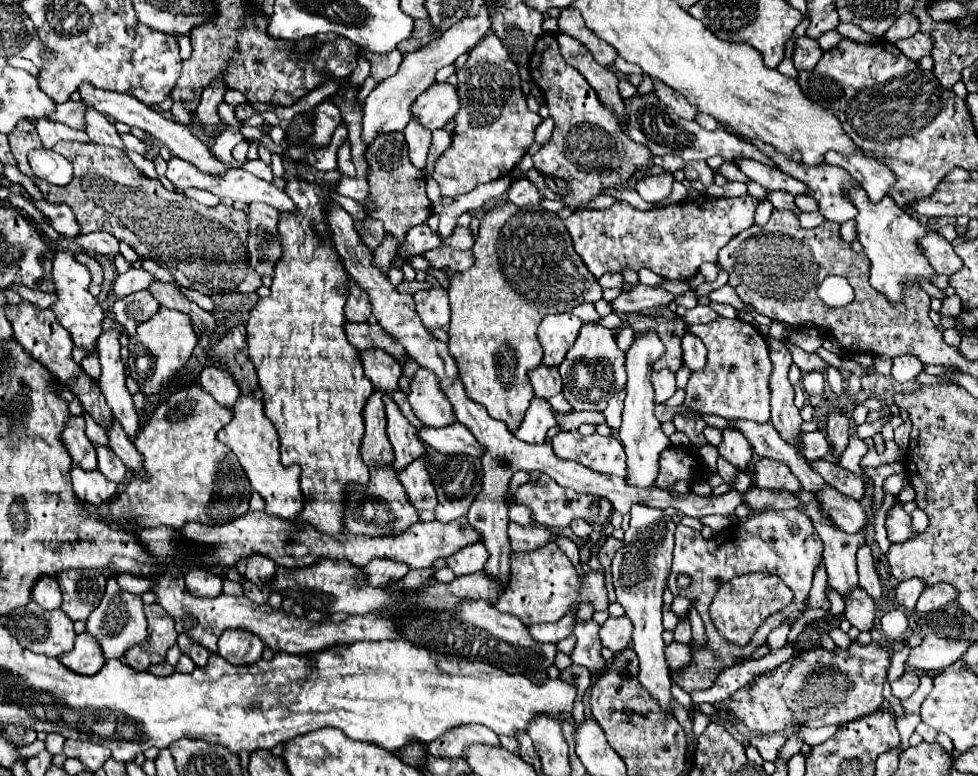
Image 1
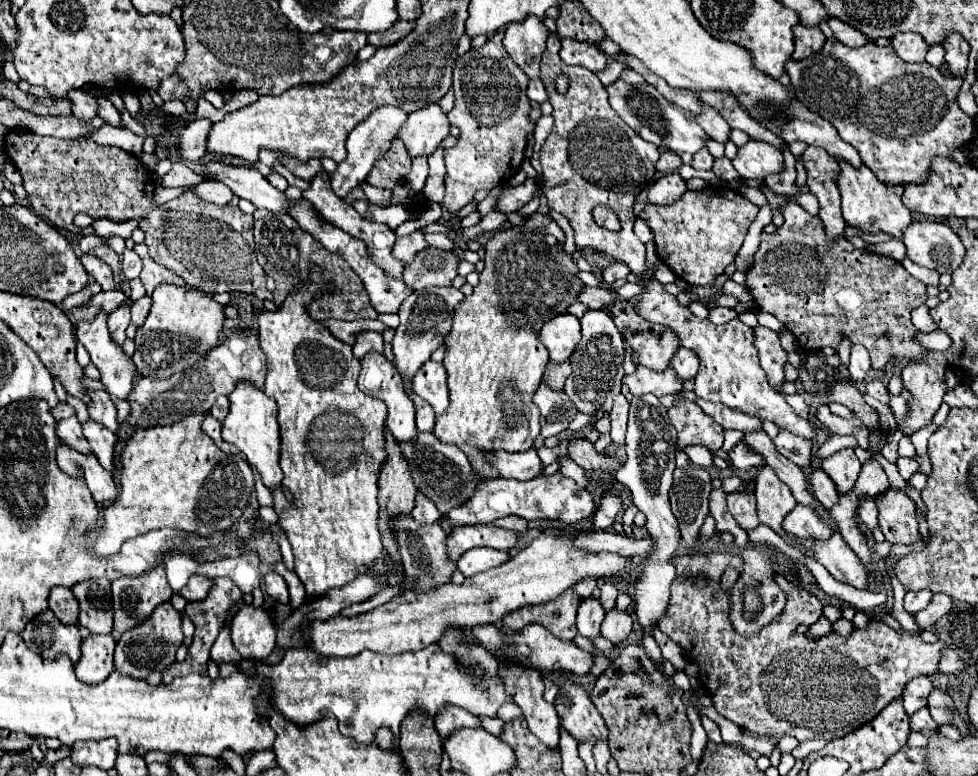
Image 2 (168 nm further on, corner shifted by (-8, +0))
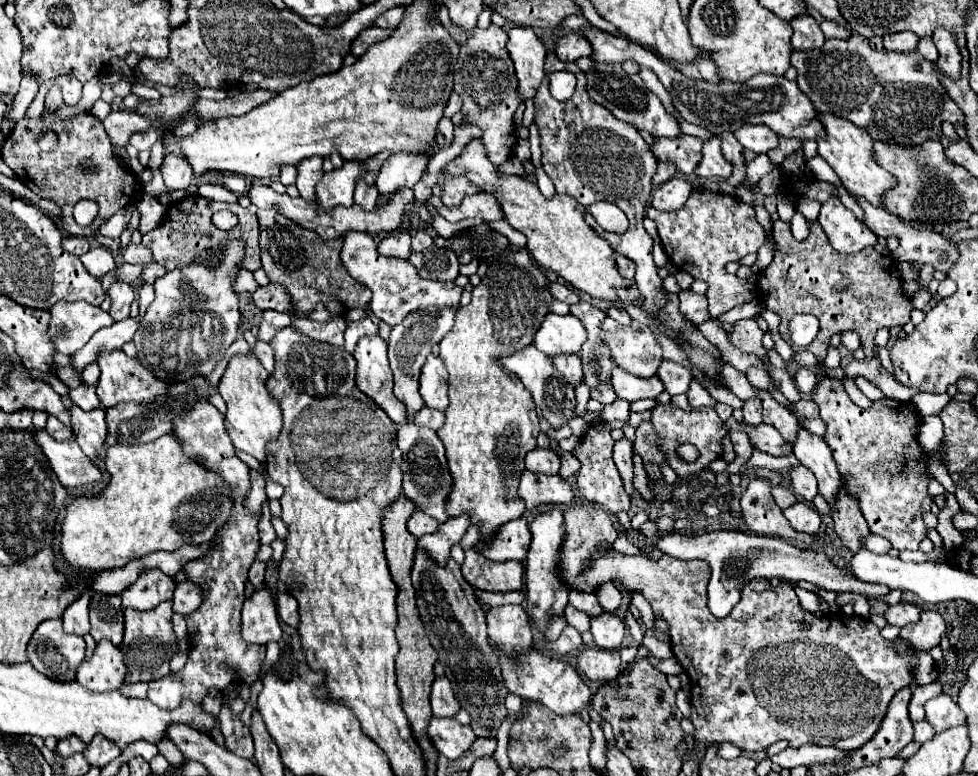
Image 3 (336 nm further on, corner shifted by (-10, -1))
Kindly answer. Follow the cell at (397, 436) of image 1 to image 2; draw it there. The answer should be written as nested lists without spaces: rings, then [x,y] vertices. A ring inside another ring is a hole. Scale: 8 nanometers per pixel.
[[[369,352],[361,358],[361,376],[359,376],[359,388],[365,394],[371,394],[375,398],[381,398],[387,404],[387,428],[391,430],[393,438],[397,442],[409,442],[409,438],[417,436],[417,428],[415,428],[415,406],[411,402],[411,398],[405,394],[403,390],[403,382],[401,376],[397,374],[395,366],[379,352]]]

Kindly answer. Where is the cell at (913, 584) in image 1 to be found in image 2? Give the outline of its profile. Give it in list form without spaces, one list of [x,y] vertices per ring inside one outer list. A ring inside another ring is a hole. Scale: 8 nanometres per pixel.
[[[921,590],[921,592],[907,592],[905,594],[905,610],[909,614],[917,614],[931,602],[933,592],[931,590]]]

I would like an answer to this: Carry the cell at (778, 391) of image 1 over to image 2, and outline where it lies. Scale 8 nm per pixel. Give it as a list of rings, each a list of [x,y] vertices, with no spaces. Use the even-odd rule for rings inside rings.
[[[763,326],[753,328],[753,344],[757,348],[761,368],[765,370],[769,384],[777,390],[785,378],[783,378],[783,366],[787,362],[787,352],[779,344],[779,336]]]

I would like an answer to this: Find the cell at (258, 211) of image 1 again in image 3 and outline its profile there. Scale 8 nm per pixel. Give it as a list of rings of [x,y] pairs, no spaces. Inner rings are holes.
[[[275,209],[257,211],[259,217],[259,247],[261,263],[271,281],[281,283],[293,303],[291,319],[309,317],[317,303],[323,303],[333,317],[347,317],[353,307],[365,307],[371,301],[371,291],[359,285],[339,259],[341,239],[323,241],[317,233],[307,231],[291,219],[275,213]]]

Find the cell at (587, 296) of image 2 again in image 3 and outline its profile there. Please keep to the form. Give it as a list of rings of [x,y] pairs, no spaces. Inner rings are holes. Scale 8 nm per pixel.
[[[559,281],[551,283],[551,285],[549,285],[549,291],[553,293],[553,297],[555,297],[555,299],[559,299],[559,301],[563,301],[563,303],[567,303],[567,305],[581,303],[581,295],[579,295],[579,293],[575,293],[571,287],[567,287],[567,285],[563,285],[563,283],[559,283]]]

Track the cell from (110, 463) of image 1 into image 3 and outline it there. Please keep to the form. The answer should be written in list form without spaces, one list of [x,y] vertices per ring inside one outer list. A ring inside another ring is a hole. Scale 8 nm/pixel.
[[[71,407],[71,421],[75,423],[75,441],[83,449],[83,453],[97,461],[99,451],[105,445],[107,437],[107,423],[105,423],[105,411],[103,409],[93,409],[93,411],[83,411],[81,407]]]

